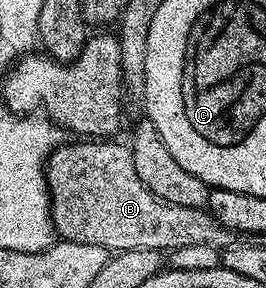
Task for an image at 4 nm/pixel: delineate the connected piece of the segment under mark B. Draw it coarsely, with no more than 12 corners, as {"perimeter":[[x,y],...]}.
{"perimeter":[[127,143],[54,149],[60,240],[112,254],[234,243],[146,190]]}

